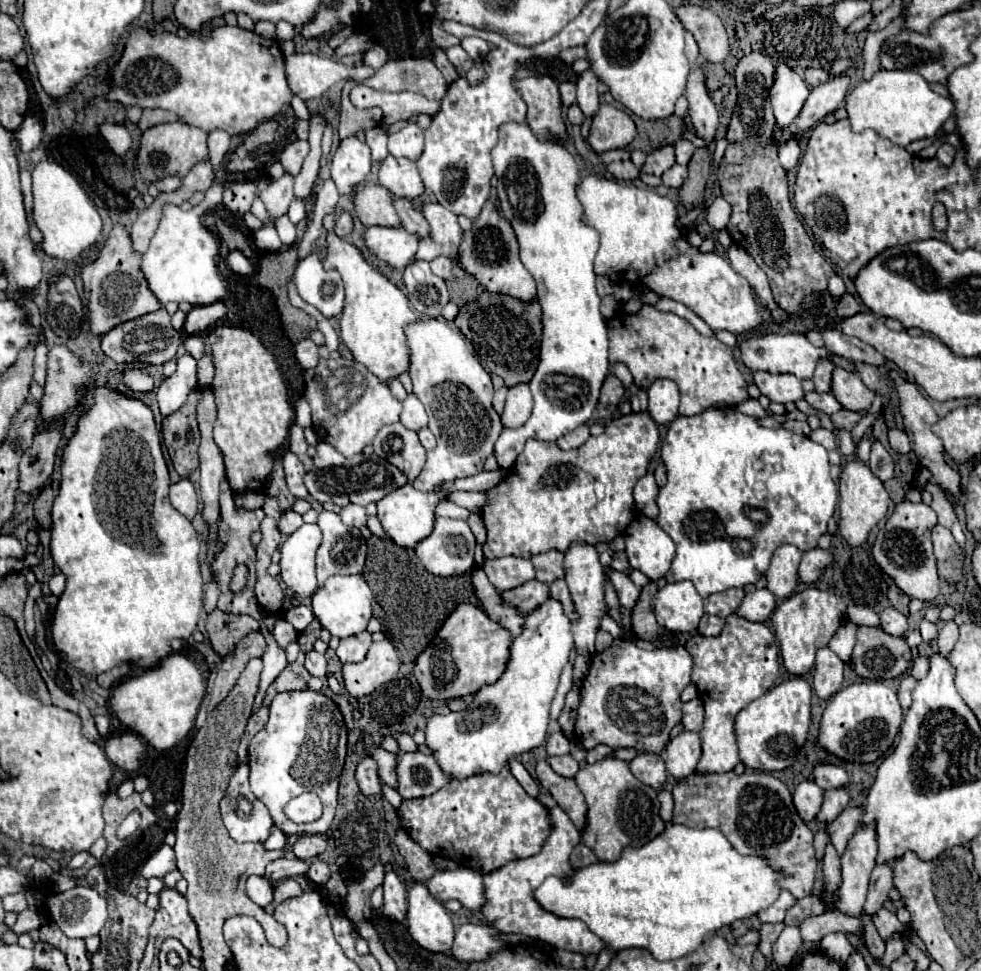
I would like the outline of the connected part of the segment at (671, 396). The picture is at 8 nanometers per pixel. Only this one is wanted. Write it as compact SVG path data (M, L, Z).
M661 378L649 388L649 408L647 412L657 424L669 424L677 418L679 410L679 388L673 380Z

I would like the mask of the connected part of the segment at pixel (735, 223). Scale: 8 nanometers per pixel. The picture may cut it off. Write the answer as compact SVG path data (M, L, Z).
M751 52L741 58L739 70L735 72L739 100L727 130L727 150L719 166L719 188L727 202L733 206L731 222L727 232L733 242L743 246L755 262L765 270L771 282L777 304L795 314L801 308L815 306L815 296L827 290L827 280L833 274L833 266L825 256L817 254L809 234L797 220L795 210L789 202L787 174L779 164L773 142L775 116L769 104L769 86L773 84L775 66L769 56Z

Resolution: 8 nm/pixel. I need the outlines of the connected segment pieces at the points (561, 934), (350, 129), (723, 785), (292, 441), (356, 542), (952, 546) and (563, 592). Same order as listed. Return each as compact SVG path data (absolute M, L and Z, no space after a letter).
M559 806L551 808L549 818L551 818L551 834L539 854L531 858L523 858L523 860L513 860L499 870L483 874L485 904L481 908L481 914L485 916L489 924L493 924L495 928L503 932L537 938L555 948L563 948L563 950L567 948L571 952L599 954L603 948L603 942L595 934L591 934L581 920L567 920L567 918L557 918L553 914L547 914L533 900L533 890L541 886L547 876L569 876L573 872L573 868L569 866L569 854L581 842L579 830L575 828L575 824L571 822L571 818L565 814L563 808Z
M353 80L345 82L343 94L341 94L341 118L339 118L339 128L337 128L341 140L355 134L355 132L375 128L381 122L381 110L377 110L377 108L371 108L371 110L353 108L353 104L349 102L349 90L353 88L353 84L357 84L357 82L353 82Z
M735 772L729 774L691 774L689 778L681 780L673 788L675 798L675 812L673 824L683 824L689 828L717 828L725 834L731 846L743 856L763 856L769 860L769 866L779 872L783 878L777 882L781 888L789 890L795 898L803 898L811 894L817 874L817 860L813 852L813 832L797 814L789 788L767 772L745 772L737 776Z
M291 424L291 428L289 428L289 450L291 450L295 456L299 456L299 460L301 460L301 462L305 464L305 468L309 470L311 458L305 456L305 448L307 448L307 442L305 442L305 438L303 438L303 428L297 426L297 424Z
M325 510L319 514L317 526L323 534L323 542L317 550L317 582L319 582L319 586L321 586L321 582L325 582L325 578L329 578L333 574L359 574L363 570L365 556L367 556L367 544L365 544L365 538L361 536L361 532L357 528L351 528L345 524L341 530L339 514L325 512Z
M937 524L931 530L931 538L933 538L933 546L935 546L935 558L937 558L937 568L939 568L939 576L943 580L947 580L949 584L955 584L961 580L965 566L963 566L963 556L959 546L955 544L951 530Z
M557 580L557 582L553 582L549 588L551 588L551 596L553 596L553 600L561 602L561 604L563 604L565 614L567 614L571 620L575 620L575 618L577 618L577 614L573 612L573 602L571 602L571 598L569 598L567 584L565 584L563 580Z

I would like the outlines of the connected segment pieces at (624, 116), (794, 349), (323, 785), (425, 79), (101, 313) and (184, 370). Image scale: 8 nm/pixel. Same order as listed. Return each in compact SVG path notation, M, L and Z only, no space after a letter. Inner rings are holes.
M601 104L599 112L593 116L591 132L587 144L597 152L617 150L631 144L635 138L635 124L625 110L619 110L611 104Z
M759 332L751 334L747 340L739 344L741 360L753 372L763 370L769 374L795 374L797 378L811 378L815 364L821 356L827 356L827 348L815 348L809 340L803 340L801 334L775 334L775 332Z
M299 690L281 692L271 702L269 722L249 744L249 768L251 768L251 792L269 808L269 814L279 830L287 836L299 834L325 834L333 822L337 810L337 786L339 774L345 762L347 730L339 708L321 692ZM315 792L323 802L323 818L311 824L295 824L285 818L285 804L303 794Z
M403 58L387 60L375 74L363 84L385 90L385 92L417 92L429 100L443 98L447 92L447 82L437 70L437 66L427 58Z
M123 224L113 226L97 260L81 268L81 280L83 280L85 296L89 300L87 322L89 322L89 332L93 336L105 336L123 322L135 320L139 316L163 308L163 304L147 286L147 280L141 272L141 254L133 250L129 230Z
M183 354L177 360L175 374L165 378L157 388L157 402L161 414L169 416L177 412L187 398L187 390L195 388L197 388L197 360L189 354Z

